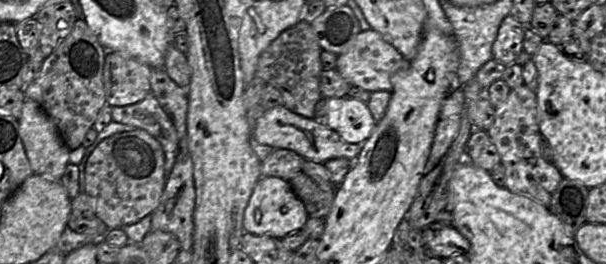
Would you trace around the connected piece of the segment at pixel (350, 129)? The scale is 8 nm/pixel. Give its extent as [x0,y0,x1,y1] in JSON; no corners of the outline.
[326,97,376,143]

